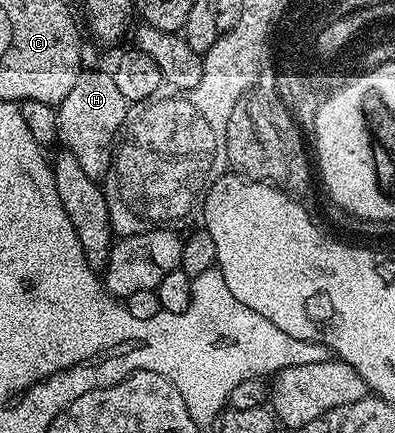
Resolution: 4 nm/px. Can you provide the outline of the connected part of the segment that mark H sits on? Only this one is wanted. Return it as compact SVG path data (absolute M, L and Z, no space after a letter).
M82 71L78 75L76 86L72 86L71 92L68 93L68 98L60 101L56 107L58 110L58 140L61 143L66 143L63 144L65 151L76 154L76 158L80 162L84 174L88 174L88 178L101 181L106 173L110 171L110 162L114 158L116 141L121 133L122 123L126 117L128 107L124 94L120 94L120 89L116 86L113 75L109 71Z

